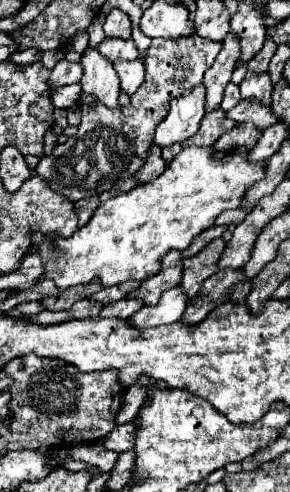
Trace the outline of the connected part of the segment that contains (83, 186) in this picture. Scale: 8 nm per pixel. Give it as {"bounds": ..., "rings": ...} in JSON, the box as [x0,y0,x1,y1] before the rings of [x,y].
{"bounds":[35,35,221,201],"rings":[[[199,35],[179,41],[151,39],[143,59],[147,69],[145,81],[131,95],[129,107],[107,109],[101,101],[97,101],[97,97],[81,93],[79,133],[69,137],[63,145],[57,145],[53,149],[55,155],[43,157],[35,173],[71,201],[95,197],[111,189],[115,181],[125,181],[127,177],[135,175],[135,171],[141,169],[147,159],[157,125],[169,113],[169,103],[203,81],[203,75],[213,65],[219,49],[221,43],[203,39]]]}

